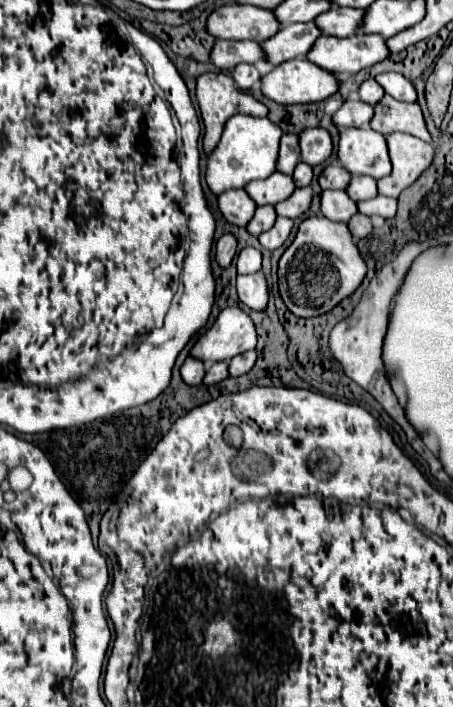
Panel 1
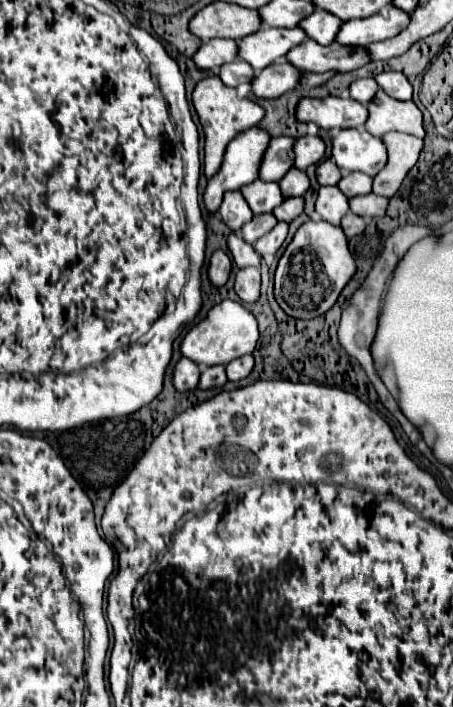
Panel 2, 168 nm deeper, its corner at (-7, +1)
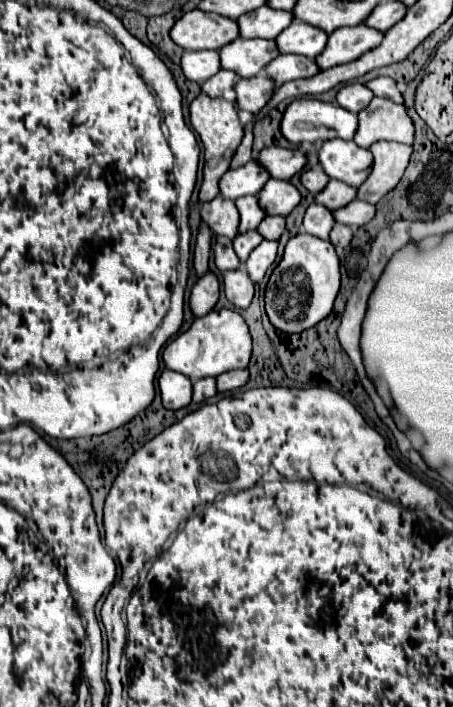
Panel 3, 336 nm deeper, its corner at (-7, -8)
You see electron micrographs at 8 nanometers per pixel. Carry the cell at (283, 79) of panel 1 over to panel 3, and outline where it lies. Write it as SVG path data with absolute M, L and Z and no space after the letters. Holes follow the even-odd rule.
M266 74L248 78L248 80L238 80L236 82L236 104L240 110L248 110L250 114L260 112L268 100L272 98L274 92L274 82Z

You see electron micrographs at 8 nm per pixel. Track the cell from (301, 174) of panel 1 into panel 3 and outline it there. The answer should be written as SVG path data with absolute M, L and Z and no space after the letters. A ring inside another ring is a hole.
M270 178L262 188L262 192L258 194L258 200L260 200L260 206L266 210L266 214L288 216L300 204L302 194L288 180Z

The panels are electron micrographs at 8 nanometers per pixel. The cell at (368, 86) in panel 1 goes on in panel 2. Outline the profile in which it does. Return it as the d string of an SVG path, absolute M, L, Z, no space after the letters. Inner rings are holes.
M356 79L350 85L350 97L360 101L362 105L368 105L376 95L376 91L378 91L378 83L374 79Z

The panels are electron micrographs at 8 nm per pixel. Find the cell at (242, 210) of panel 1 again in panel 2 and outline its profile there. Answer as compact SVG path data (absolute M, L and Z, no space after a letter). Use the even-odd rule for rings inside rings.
M228 191L228 193L224 193L220 215L222 215L222 221L234 233L238 233L240 227L252 219L252 211L250 211L250 207L248 207L248 203L242 197L240 191Z

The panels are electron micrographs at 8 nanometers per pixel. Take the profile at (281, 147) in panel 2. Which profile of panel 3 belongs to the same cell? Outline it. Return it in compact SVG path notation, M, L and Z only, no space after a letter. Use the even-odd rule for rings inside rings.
M252 158L248 164L228 170L220 180L220 194L228 200L236 200L246 194L258 194L264 184L270 180L270 174Z

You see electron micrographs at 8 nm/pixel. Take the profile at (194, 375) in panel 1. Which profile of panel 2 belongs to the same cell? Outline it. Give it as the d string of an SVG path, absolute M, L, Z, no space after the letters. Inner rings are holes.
M180 359L172 371L172 385L176 391L192 391L196 389L200 379L200 367L190 359Z

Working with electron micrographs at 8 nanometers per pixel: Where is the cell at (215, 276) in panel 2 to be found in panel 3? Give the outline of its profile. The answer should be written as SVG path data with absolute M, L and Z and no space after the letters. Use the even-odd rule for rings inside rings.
M206 272L192 288L190 294L190 308L194 312L194 316L204 316L208 314L220 296L220 282L216 278L214 272Z

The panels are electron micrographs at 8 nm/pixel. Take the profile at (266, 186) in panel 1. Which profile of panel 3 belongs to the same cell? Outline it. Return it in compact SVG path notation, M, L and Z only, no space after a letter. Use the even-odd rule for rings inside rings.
M242 196L236 200L236 206L240 212L240 232L254 230L266 218L266 212L256 196Z

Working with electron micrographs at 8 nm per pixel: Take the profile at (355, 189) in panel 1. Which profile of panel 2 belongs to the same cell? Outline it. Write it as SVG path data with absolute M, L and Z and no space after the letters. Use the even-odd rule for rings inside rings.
M344 173L340 183L336 185L346 197L356 197L356 195L368 195L372 191L372 177L364 173Z

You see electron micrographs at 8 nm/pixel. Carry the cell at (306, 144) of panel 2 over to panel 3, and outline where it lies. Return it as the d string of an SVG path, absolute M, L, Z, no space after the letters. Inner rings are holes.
M270 146L260 152L258 162L270 172L272 178L290 180L292 176L296 176L304 170L304 166L308 164L308 158L300 148Z

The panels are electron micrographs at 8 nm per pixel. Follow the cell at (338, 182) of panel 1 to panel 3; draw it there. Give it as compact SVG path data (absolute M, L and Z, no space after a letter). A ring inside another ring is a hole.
M310 166L310 168L306 168L306 170L302 172L300 180L302 180L302 184L304 184L312 194L318 194L320 190L326 188L326 184L328 184L330 178L324 174L324 170L322 170L320 166Z

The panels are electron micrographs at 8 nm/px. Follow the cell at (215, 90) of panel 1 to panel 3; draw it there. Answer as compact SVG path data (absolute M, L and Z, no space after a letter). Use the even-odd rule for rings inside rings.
M198 94L190 104L190 124L200 134L204 144L204 182L200 186L200 202L208 202L220 194L220 178L230 168L230 160L244 138L244 126L238 118L238 110L234 102L224 98L210 98L206 94Z

